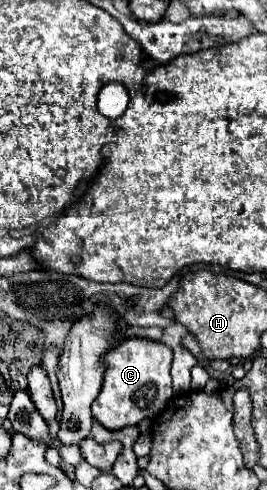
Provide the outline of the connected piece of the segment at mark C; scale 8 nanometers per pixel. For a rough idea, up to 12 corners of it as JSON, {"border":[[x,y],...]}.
{"border":[[125,338],[101,360],[91,406],[107,430],[157,416],[173,398],[173,352]]}

